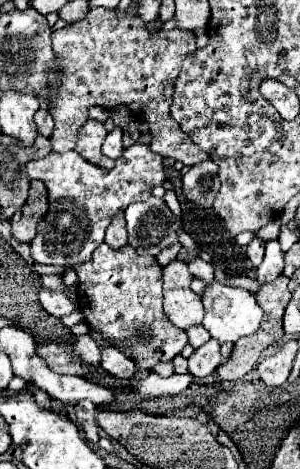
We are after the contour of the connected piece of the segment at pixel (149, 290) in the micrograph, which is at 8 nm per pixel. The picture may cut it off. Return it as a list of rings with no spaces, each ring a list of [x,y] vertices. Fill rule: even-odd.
[[[102,243],[92,259],[88,263],[74,267],[78,273],[78,287],[98,287],[100,293],[78,293],[80,309],[84,313],[86,323],[90,323],[96,331],[106,335],[112,341],[124,343],[134,355],[136,355],[136,369],[138,371],[150,371],[158,361],[172,361],[188,343],[188,337],[182,329],[172,325],[172,321],[164,315],[162,309],[162,267],[158,261],[154,261],[152,255],[136,255],[132,247],[124,247],[120,251],[110,249],[106,243]]]

